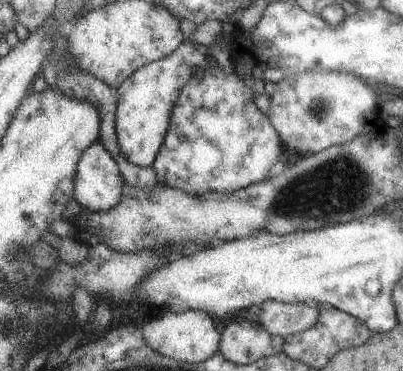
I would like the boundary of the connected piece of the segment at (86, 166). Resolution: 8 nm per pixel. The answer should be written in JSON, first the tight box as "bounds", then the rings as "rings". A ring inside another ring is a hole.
{"bounds":[74,141,125,211],"rings":[[[98,141],[88,146],[80,156],[74,178],[74,199],[89,211],[106,211],[120,200],[125,186],[113,155]]]}

